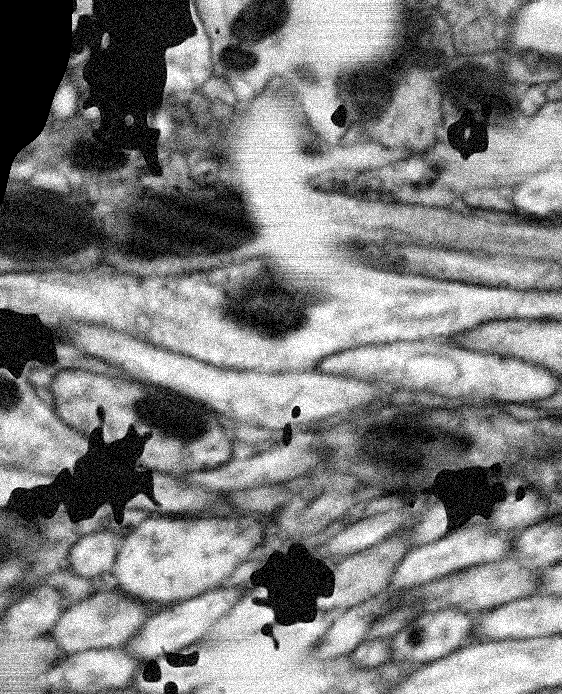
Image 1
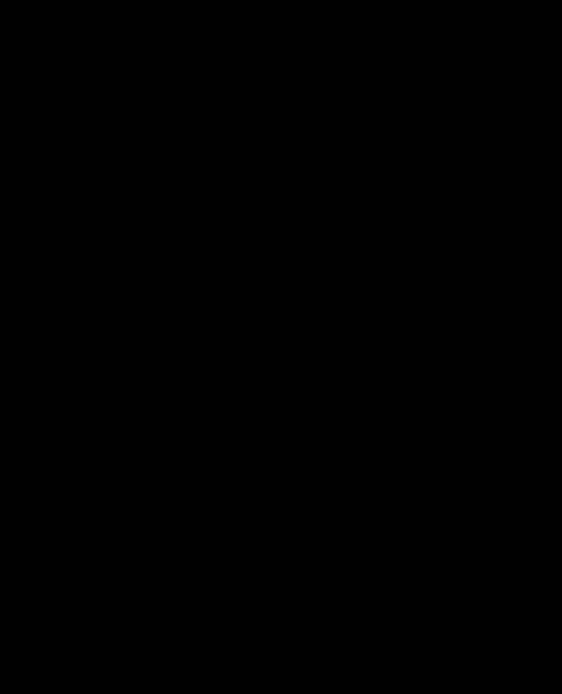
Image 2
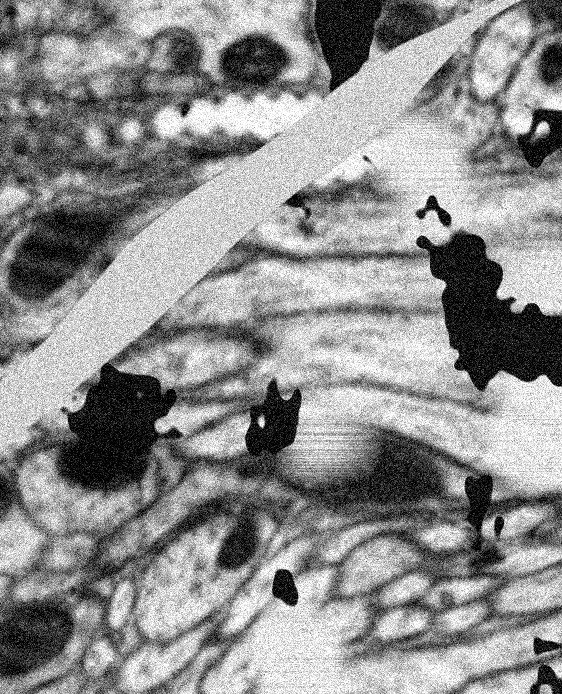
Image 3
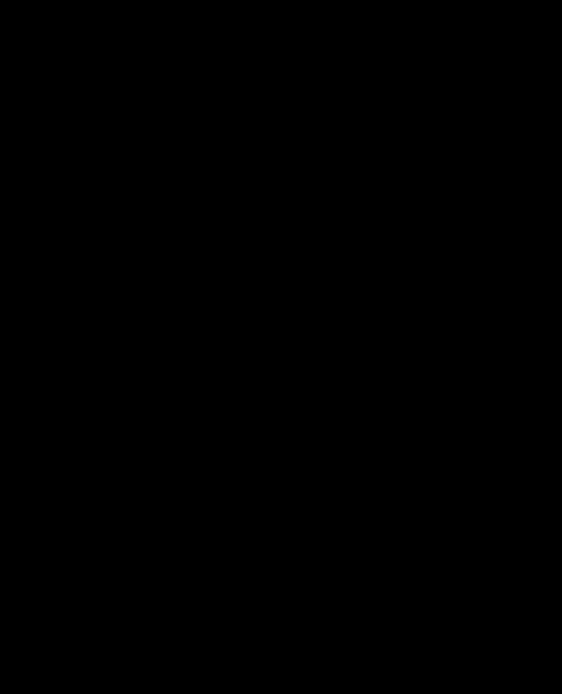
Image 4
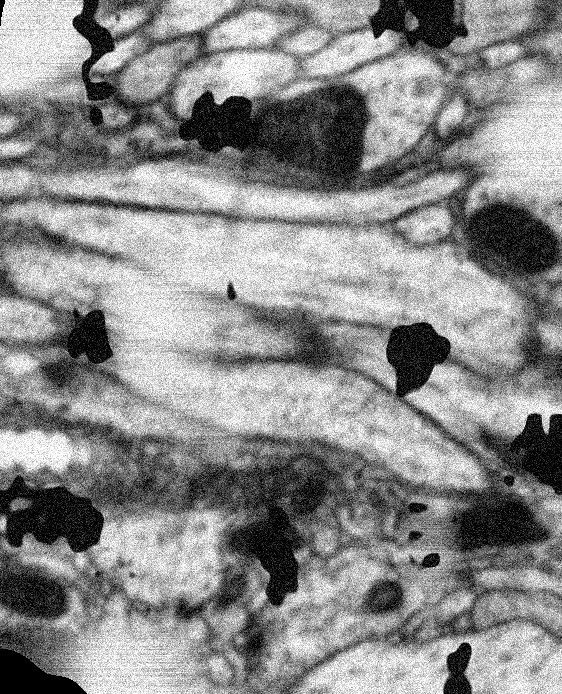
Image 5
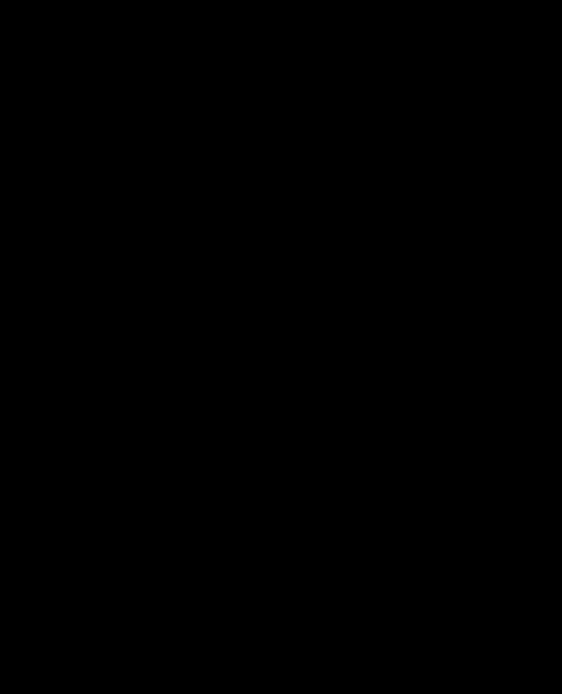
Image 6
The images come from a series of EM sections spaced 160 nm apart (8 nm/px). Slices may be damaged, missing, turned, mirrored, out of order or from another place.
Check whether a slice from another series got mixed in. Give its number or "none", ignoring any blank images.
none

